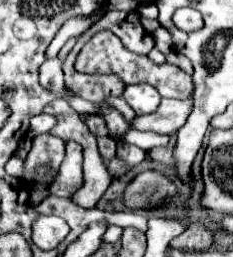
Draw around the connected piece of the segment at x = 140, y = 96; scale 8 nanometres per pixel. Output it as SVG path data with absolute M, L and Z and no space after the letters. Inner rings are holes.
M147 83L127 85L123 91L123 97L137 111L137 115L147 115L147 113L157 111L159 101L161 101L161 95L157 93L157 89L153 89Z

